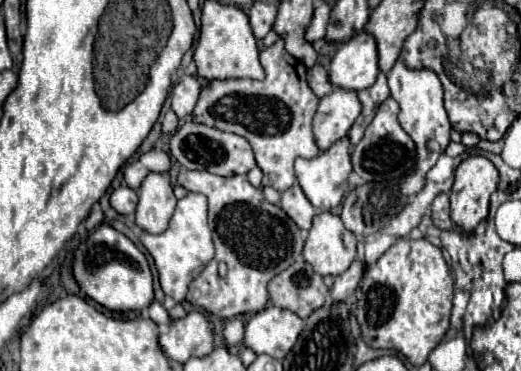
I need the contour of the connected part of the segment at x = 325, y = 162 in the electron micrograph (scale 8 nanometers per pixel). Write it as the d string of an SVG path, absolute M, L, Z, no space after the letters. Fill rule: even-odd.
M348 138L338 140L332 148L320 152L316 158L310 158L310 160L298 158L296 160L298 184L304 190L306 198L312 202L312 206L318 210L332 210L342 202L342 198L348 190L350 170L352 170L352 164L350 164L350 142L348 142Z

